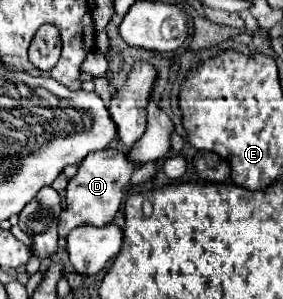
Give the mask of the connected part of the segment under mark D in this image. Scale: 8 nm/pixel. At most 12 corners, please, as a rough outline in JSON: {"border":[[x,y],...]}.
{"border":[[89,152],[65,190],[59,238],[111,224],[127,186],[157,166]]}

